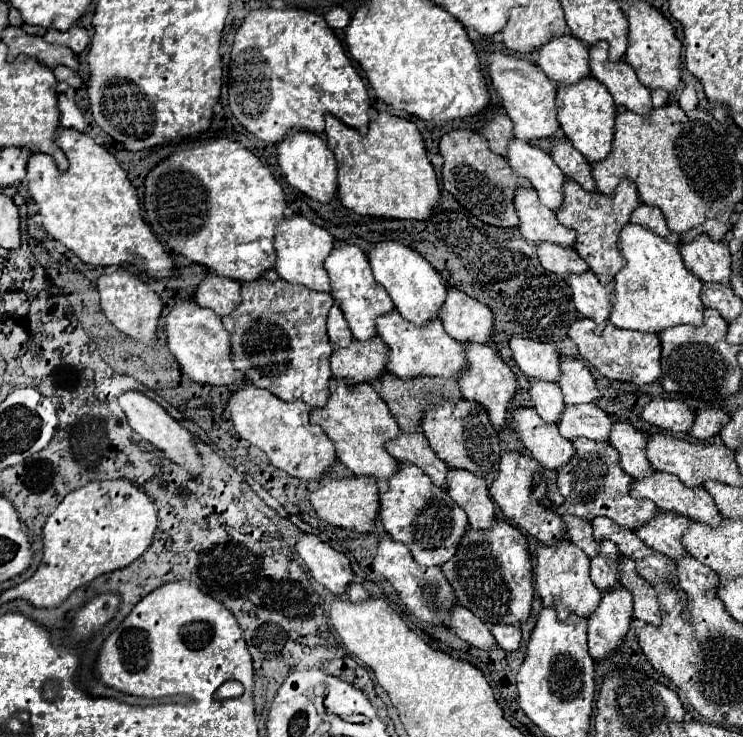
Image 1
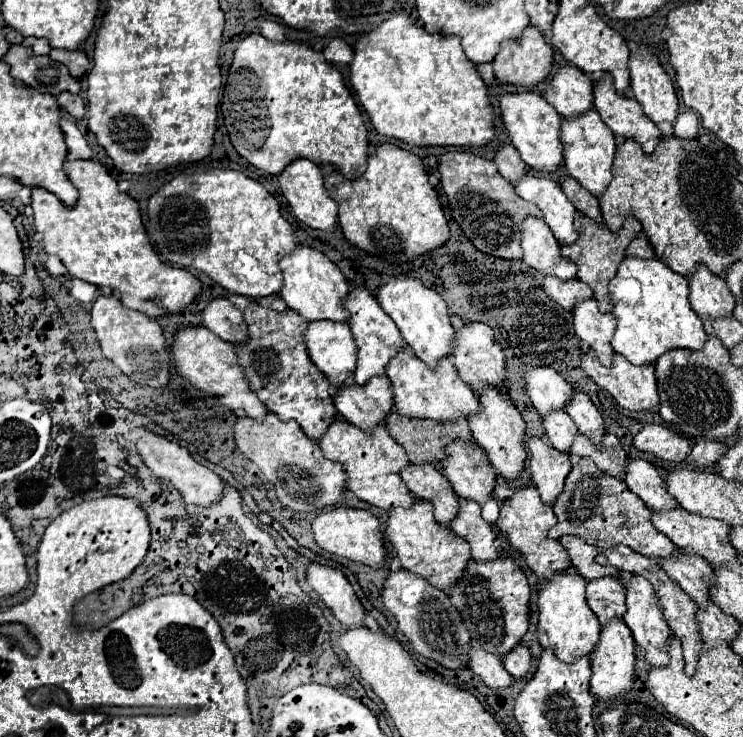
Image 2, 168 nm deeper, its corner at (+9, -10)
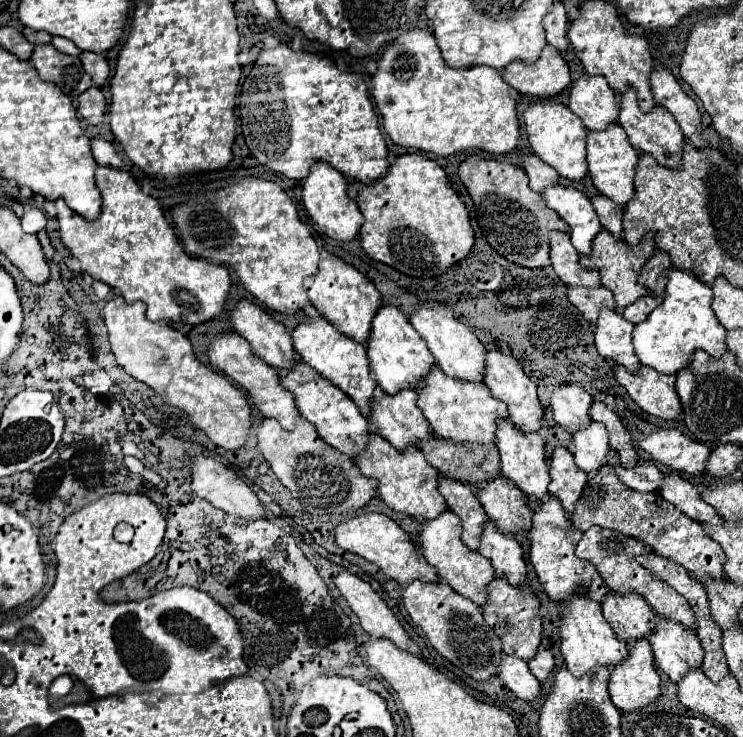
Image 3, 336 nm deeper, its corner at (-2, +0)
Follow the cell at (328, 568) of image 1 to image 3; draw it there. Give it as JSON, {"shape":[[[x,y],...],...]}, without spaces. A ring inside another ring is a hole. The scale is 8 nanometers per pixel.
{"shape":[[[341,571],[333,577],[335,587],[347,599],[351,611],[359,617],[361,627],[373,637],[389,637],[399,649],[407,647],[407,633],[397,617],[389,611],[387,603],[369,583],[353,575],[351,571]]]}

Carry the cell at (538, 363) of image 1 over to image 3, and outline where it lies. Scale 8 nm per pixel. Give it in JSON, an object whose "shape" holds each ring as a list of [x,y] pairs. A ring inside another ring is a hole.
{"shape":[[[563,383],[557,385],[551,393],[549,407],[553,409],[553,419],[565,427],[569,433],[583,427],[589,417],[591,395],[577,383]]]}

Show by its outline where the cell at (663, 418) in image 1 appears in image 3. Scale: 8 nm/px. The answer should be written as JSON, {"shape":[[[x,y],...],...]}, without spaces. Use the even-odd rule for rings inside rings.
{"shape":[[[661,427],[639,441],[639,447],[651,455],[651,459],[665,463],[673,471],[685,471],[697,475],[705,469],[705,461],[711,449],[699,441],[693,441],[675,427]]]}

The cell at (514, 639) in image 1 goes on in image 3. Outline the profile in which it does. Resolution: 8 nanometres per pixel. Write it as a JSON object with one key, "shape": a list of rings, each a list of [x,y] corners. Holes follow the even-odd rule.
{"shape":[[[539,649],[539,651],[535,653],[535,657],[529,661],[529,669],[531,669],[531,673],[533,673],[541,683],[547,681],[547,677],[549,677],[553,665],[555,665],[553,655],[551,655],[547,649]]]}

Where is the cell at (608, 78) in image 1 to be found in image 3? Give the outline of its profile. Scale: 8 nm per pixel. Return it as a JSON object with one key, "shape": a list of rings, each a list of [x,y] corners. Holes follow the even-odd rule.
{"shape":[[[627,87],[625,93],[619,95],[619,125],[625,129],[631,145],[643,153],[649,153],[661,163],[663,167],[679,167],[681,165],[681,151],[683,151],[683,131],[679,129],[677,121],[667,113],[667,109],[655,105],[649,113],[643,113],[637,105],[635,89]]]}

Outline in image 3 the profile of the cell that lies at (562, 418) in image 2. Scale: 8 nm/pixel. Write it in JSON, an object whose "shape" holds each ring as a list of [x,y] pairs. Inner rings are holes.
{"shape":[[[589,421],[585,427],[573,433],[573,457],[575,465],[583,471],[595,471],[599,465],[605,465],[609,451],[609,437],[603,429],[603,423]]]}

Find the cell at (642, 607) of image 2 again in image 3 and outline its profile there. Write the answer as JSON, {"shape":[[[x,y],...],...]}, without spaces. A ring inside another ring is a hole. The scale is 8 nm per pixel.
{"shape":[[[657,615],[657,623],[649,633],[649,643],[655,653],[655,663],[671,681],[677,681],[687,669],[699,667],[703,649],[695,631],[685,629],[683,623]]]}

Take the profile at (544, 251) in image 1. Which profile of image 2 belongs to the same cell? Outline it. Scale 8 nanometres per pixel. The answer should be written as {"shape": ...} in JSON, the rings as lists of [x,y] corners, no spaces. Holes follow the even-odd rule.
{"shape":[[[546,275],[544,277],[544,291],[552,301],[556,301],[566,311],[572,311],[572,307],[576,307],[576,303],[580,303],[584,299],[592,299],[592,291],[578,279],[562,281],[552,275]]]}

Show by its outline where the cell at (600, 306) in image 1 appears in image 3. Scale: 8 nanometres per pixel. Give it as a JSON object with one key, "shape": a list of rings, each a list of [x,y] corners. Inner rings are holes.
{"shape":[[[603,307],[601,315],[595,323],[595,333],[593,333],[597,351],[605,359],[611,359],[611,361],[623,365],[629,371],[637,371],[641,365],[633,351],[633,343],[631,343],[633,327],[635,325],[631,321],[627,321],[617,309]]]}

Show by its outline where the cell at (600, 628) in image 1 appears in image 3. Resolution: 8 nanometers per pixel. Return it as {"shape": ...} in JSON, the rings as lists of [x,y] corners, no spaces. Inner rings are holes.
{"shape":[[[637,639],[631,643],[627,659],[611,667],[609,695],[621,711],[639,709],[661,695],[659,673],[655,669],[653,651],[647,639]]]}

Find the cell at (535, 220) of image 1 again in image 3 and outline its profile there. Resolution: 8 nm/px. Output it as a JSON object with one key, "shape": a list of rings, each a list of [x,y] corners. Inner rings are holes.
{"shape":[[[563,231],[549,233],[549,257],[551,267],[565,285],[583,285],[583,287],[601,285],[599,271],[587,269],[579,263],[579,253],[571,245],[567,233]]]}

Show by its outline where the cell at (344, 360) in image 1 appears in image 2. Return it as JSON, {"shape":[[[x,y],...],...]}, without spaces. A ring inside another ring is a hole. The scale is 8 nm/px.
{"shape":[[[386,375],[372,377],[366,385],[346,383],[334,395],[338,413],[362,431],[372,431],[378,425],[386,425],[388,415],[394,411],[392,385]]]}

